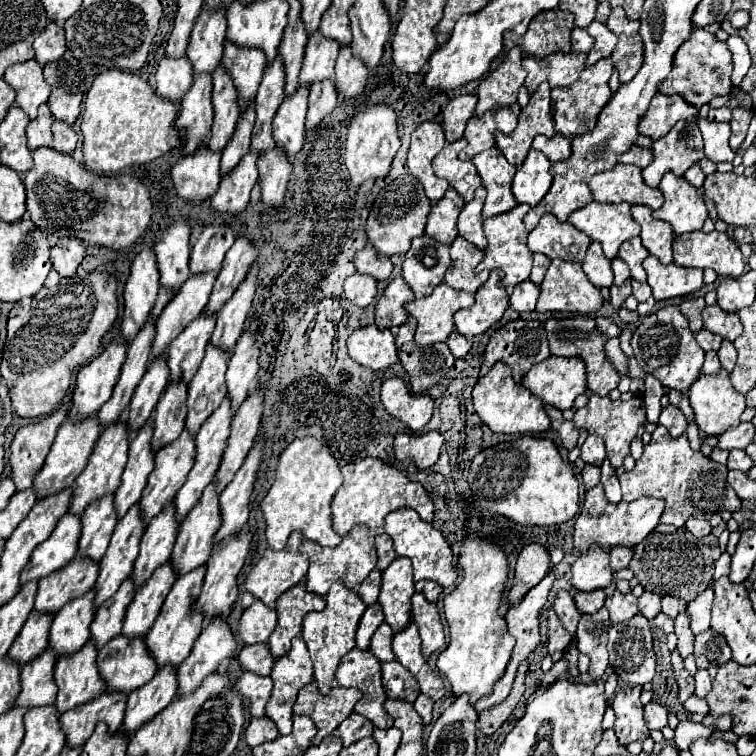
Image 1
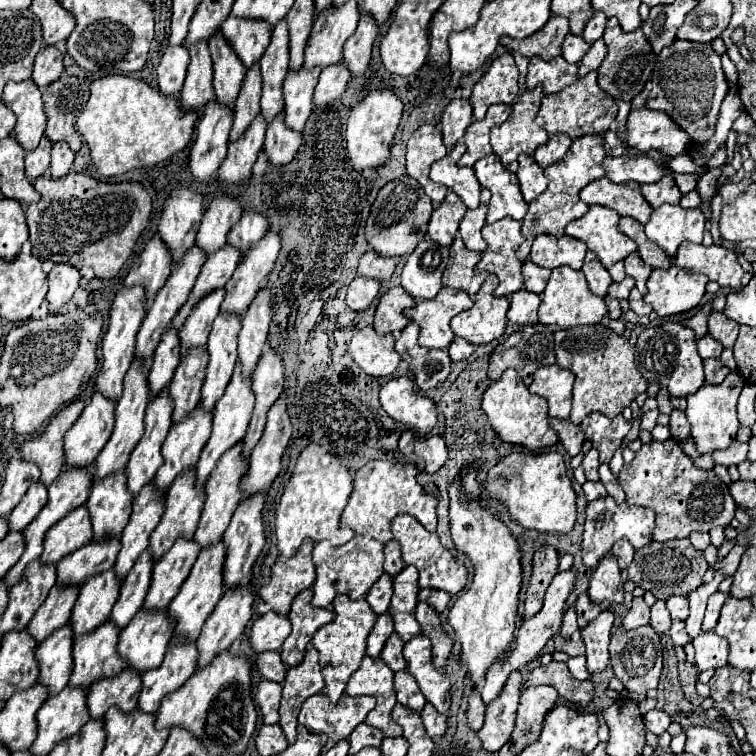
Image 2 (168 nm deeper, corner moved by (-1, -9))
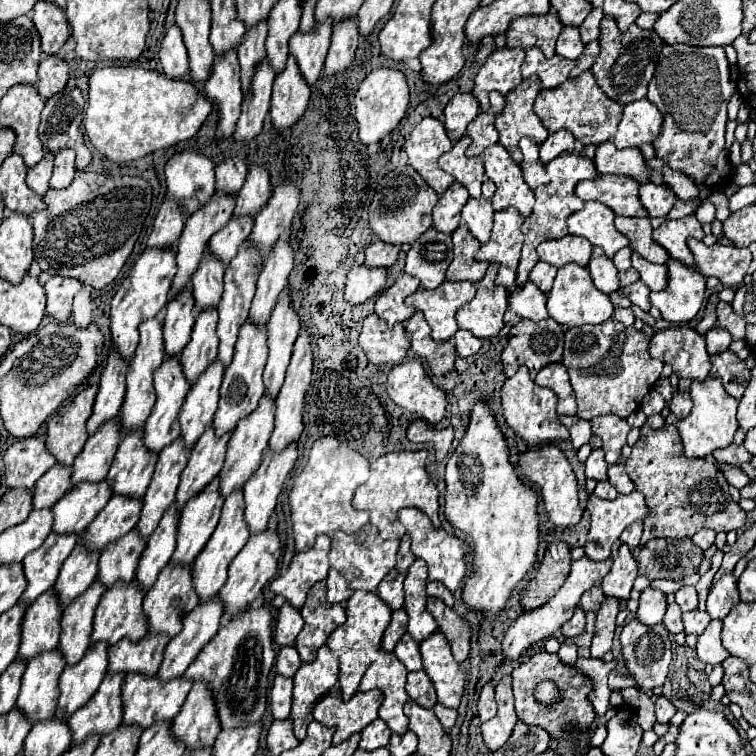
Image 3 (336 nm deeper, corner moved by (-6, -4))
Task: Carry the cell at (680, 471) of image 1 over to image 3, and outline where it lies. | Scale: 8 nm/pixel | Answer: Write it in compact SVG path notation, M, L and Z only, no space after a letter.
M647 424L641 428L641 438L633 446L631 456L625 460L627 474L631 476L635 490L643 492L647 506L651 508L651 516L643 522L643 538L641 544L645 544L651 538L691 538L701 528L711 528L715 532L729 532L739 530L745 524L745 510L737 502L733 502L729 494L729 482L721 474L721 470L713 464L711 458L685 458L683 454L683 442L677 434L677 428L673 424L665 424L659 430L649 428Z

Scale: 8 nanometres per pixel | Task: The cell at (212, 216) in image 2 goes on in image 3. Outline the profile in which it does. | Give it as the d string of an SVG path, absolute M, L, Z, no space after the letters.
M225 160L215 168L217 174L217 192L235 196L247 178L247 164L243 160Z

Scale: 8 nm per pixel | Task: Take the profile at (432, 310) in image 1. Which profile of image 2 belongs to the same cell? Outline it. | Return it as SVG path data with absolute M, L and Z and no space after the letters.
M442 287L434 299L416 303L412 311L412 321L420 325L420 347L446 349L454 339L450 319L470 307L472 297L468 293L448 287Z

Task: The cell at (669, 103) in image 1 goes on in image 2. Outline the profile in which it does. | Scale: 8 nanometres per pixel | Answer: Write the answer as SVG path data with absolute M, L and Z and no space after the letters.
M648 107L630 111L624 139L624 147L636 151L656 149L670 157L688 149L688 135L684 135L684 131L680 131L664 111L652 111Z

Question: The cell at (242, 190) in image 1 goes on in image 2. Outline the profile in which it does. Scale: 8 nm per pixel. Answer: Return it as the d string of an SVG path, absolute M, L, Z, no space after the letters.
M258 113L250 127L238 139L228 141L228 155L218 169L218 179L226 183L238 183L250 177L256 155L264 143L264 131L266 119L262 113Z

